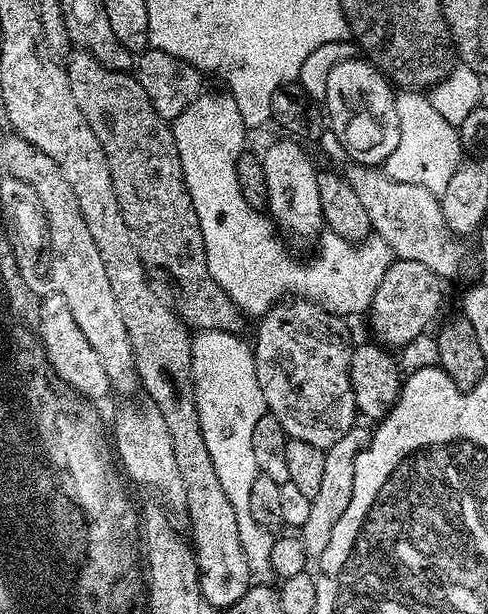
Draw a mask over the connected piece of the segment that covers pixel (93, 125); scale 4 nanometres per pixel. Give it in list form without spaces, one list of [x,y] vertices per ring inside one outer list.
[[[83,51],[69,52],[66,68],[70,95],[74,95],[78,111],[86,115],[90,131],[94,131],[94,135],[98,135],[98,143],[102,143],[116,198],[128,230],[136,239],[140,262],[157,282],[160,280],[168,288],[167,296],[189,330],[220,329],[223,333],[243,334],[245,314],[240,312],[230,295],[226,295],[226,291],[222,291],[222,287],[214,283],[210,267],[206,267],[204,236],[200,230],[198,215],[194,211],[194,203],[190,199],[190,191],[186,187],[186,179],[182,175],[182,159],[178,159],[178,143],[174,143],[171,124],[163,121],[158,111],[154,111],[154,103],[146,95],[146,91],[142,91],[140,82],[131,72],[123,73],[102,67],[98,59]]]

